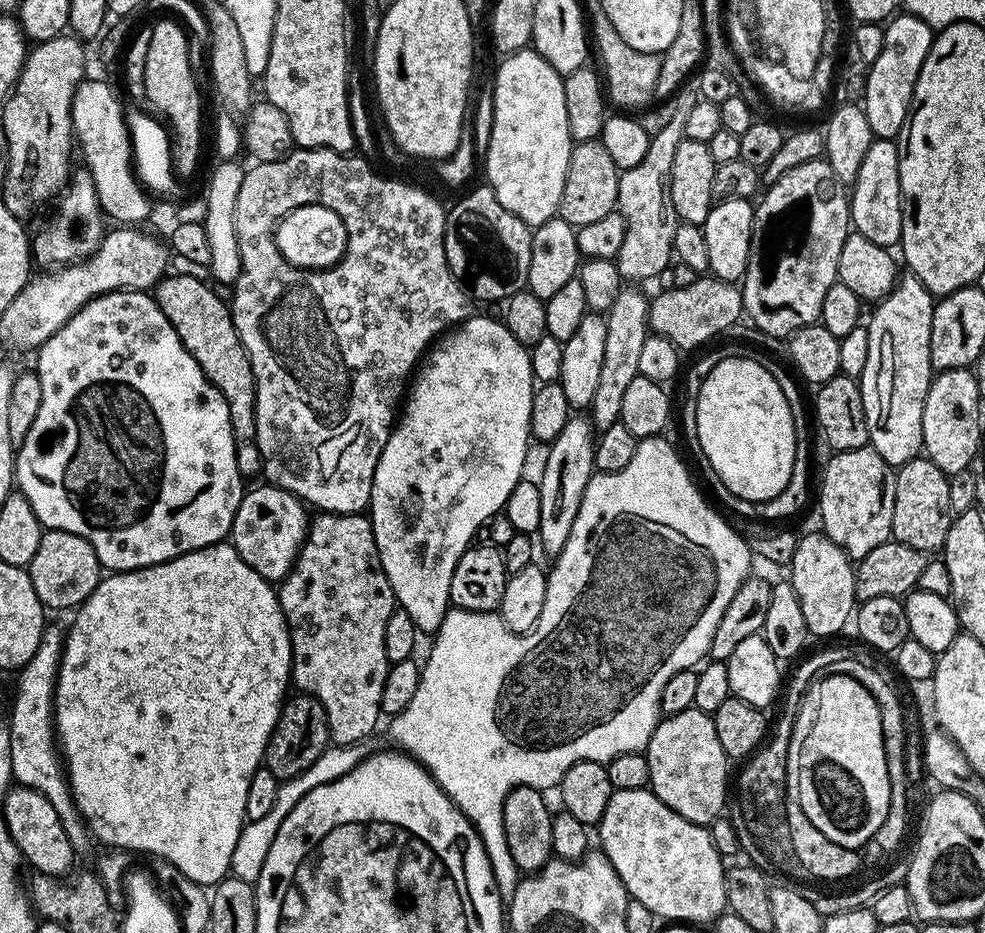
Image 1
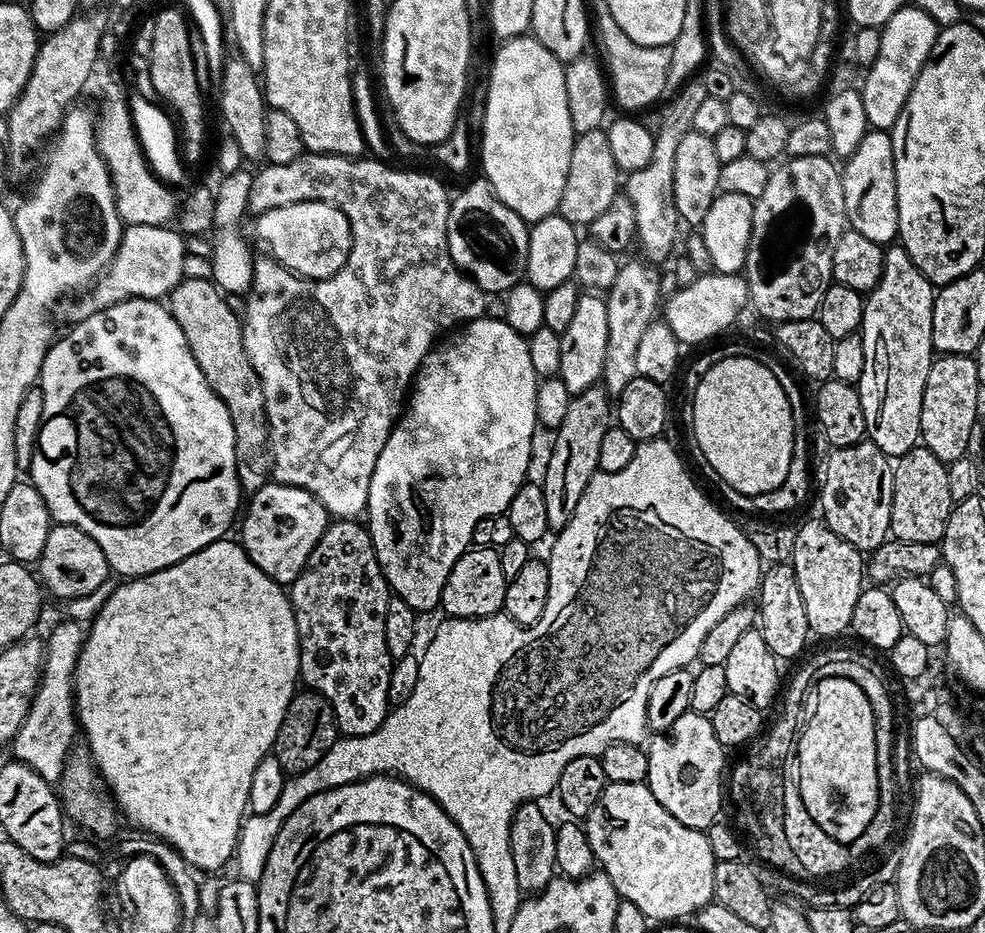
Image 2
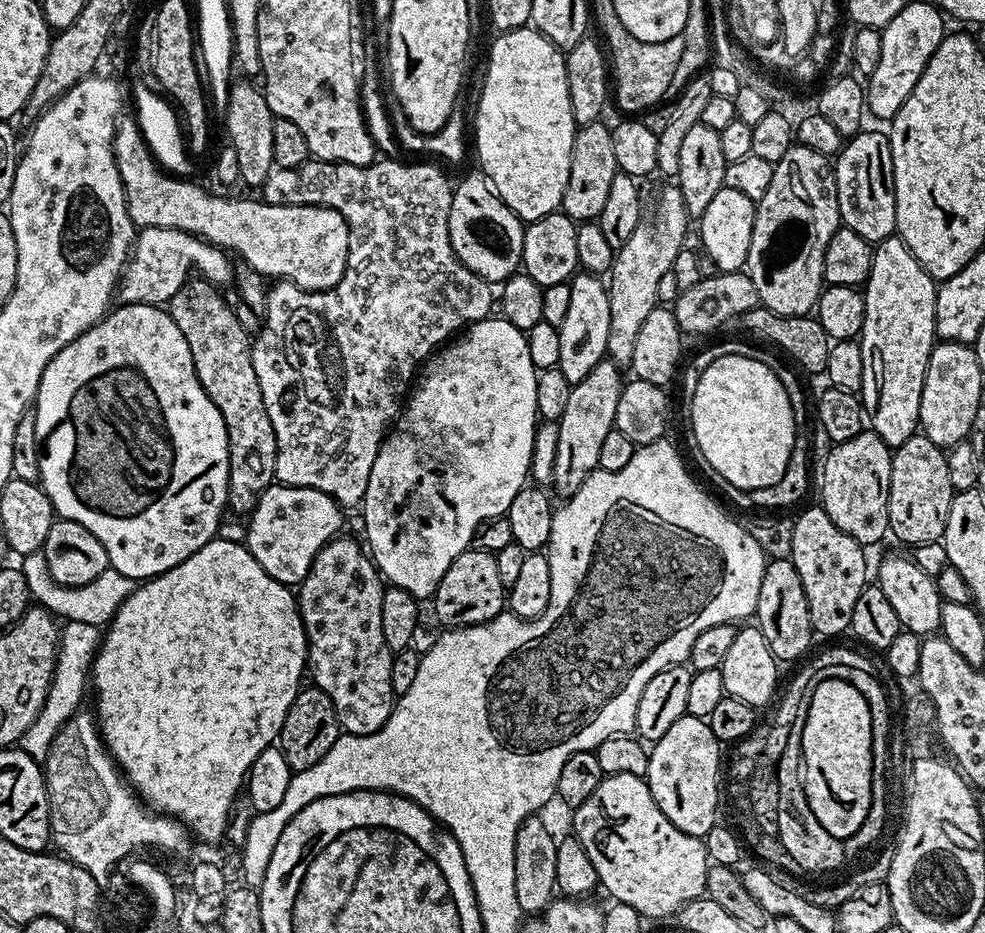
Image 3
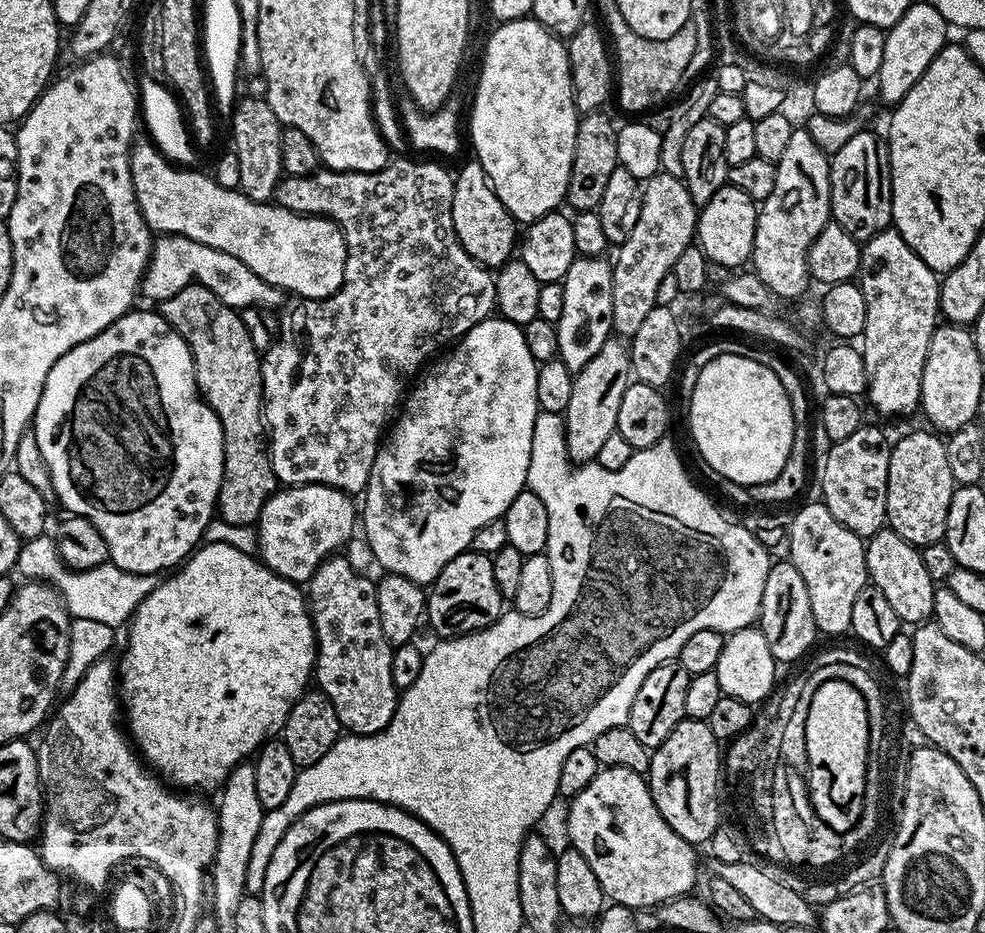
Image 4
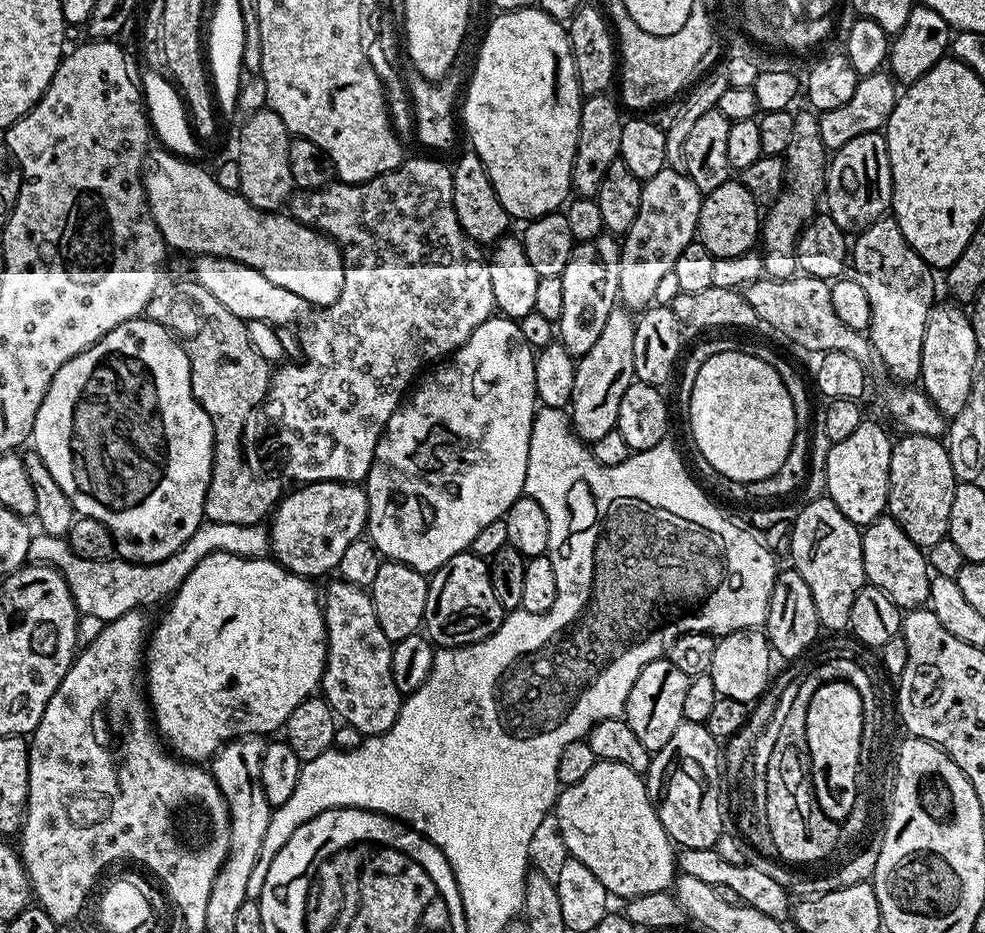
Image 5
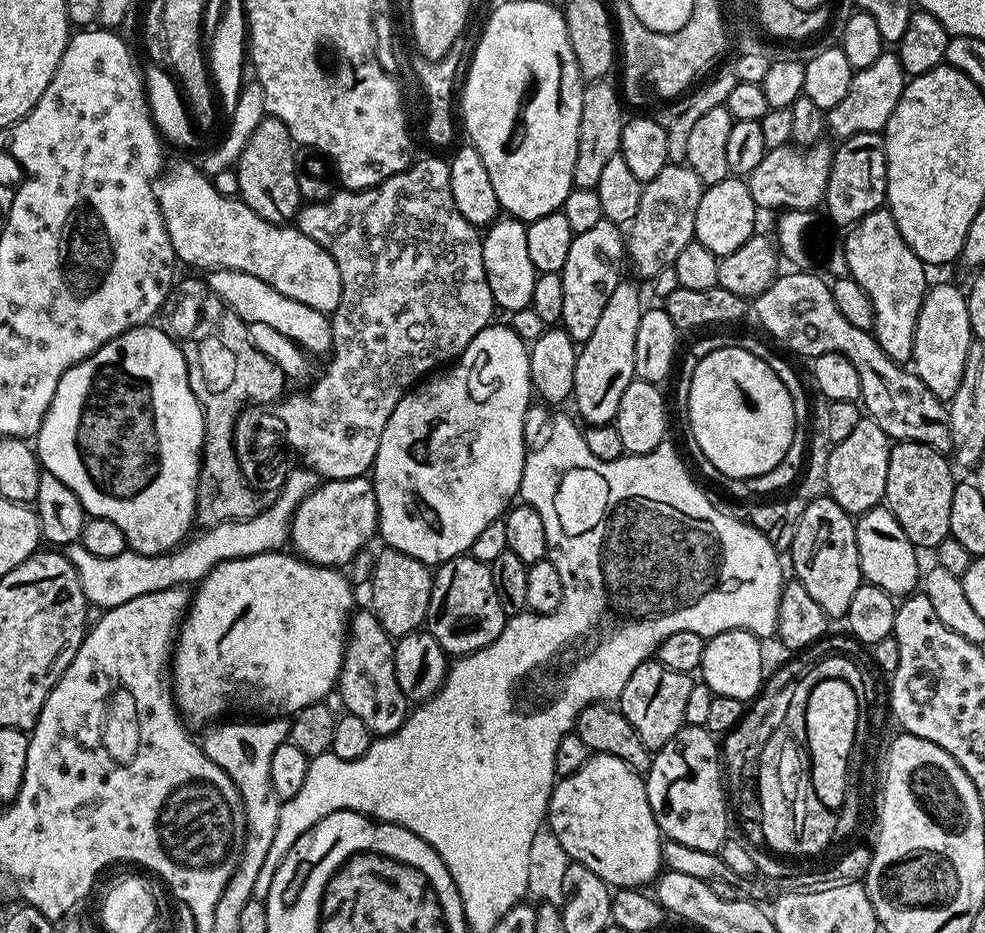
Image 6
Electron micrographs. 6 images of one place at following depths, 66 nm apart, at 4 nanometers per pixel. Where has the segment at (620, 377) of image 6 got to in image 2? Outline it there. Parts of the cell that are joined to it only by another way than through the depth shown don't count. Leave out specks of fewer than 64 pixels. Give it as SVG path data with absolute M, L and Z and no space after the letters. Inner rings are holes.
M603 387L587 388L573 395L570 410L566 410L566 418L562 418L560 427L555 429L556 441L552 444L552 453L548 456L542 479L546 518L553 533L560 532L570 522L570 518L574 518L574 506L578 506L578 498L582 498L590 478L598 471L598 449L602 434L606 434L609 426L610 397Z

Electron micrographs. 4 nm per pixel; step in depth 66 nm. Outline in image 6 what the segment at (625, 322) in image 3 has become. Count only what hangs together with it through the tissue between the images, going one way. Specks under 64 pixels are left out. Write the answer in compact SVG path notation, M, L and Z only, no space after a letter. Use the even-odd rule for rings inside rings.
M671 162L653 180L644 184L638 214L626 232L626 260L632 263L638 275L645 278L657 276L662 269L675 265L682 249L693 243L696 235L694 218L698 214L698 202L705 187L687 163Z

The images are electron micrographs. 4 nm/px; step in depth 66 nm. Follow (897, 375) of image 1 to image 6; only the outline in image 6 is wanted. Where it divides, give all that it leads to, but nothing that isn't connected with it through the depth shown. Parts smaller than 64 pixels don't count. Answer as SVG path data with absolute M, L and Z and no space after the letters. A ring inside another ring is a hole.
M887 210L871 212L866 214L857 224L851 225L847 229L848 237L844 240L844 264L848 267L847 275L866 290L870 302L874 306L874 335L878 346L888 357L895 360L897 364L904 366L911 361L912 351L914 350L914 330L918 322L920 307L924 301L924 294L930 287L930 279L926 273L926 266L910 250L910 246L902 238L898 226L894 222L892 213Z

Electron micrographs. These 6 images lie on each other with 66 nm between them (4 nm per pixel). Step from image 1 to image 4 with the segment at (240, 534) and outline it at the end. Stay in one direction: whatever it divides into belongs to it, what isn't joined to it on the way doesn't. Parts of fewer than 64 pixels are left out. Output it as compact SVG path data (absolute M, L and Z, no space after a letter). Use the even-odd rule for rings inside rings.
M298 484L281 487L262 506L262 514L255 525L258 541L259 559L273 572L282 578L300 586L318 570L318 566L329 556L339 553L340 548L352 536L352 531L358 528L358 508L352 505L353 497L346 492L340 492L325 484Z

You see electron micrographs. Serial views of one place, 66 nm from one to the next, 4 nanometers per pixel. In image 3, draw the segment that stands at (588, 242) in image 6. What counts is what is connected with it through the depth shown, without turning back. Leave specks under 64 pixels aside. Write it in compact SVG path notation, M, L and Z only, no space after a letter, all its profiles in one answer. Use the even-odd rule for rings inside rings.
M576 274L571 281L572 289L570 290L570 307L566 313L566 322L562 322L560 330L560 347L558 353L558 367L560 373L568 379L571 385L582 382L594 366L598 366L600 360L605 359L608 347L606 338L610 338L610 298L605 281L596 274Z

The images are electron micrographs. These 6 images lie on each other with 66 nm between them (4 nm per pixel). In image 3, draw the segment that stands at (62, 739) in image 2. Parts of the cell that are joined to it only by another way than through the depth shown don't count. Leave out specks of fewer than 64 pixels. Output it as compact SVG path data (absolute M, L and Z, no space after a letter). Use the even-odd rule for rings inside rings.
M67 621L60 631L60 644L56 651L55 670L52 673L51 686L48 687L47 697L42 710L35 716L18 746L30 754L32 759L43 761L49 754L49 748L57 736L58 730L79 711L84 692L88 690L92 660L102 639L101 629L92 623Z

